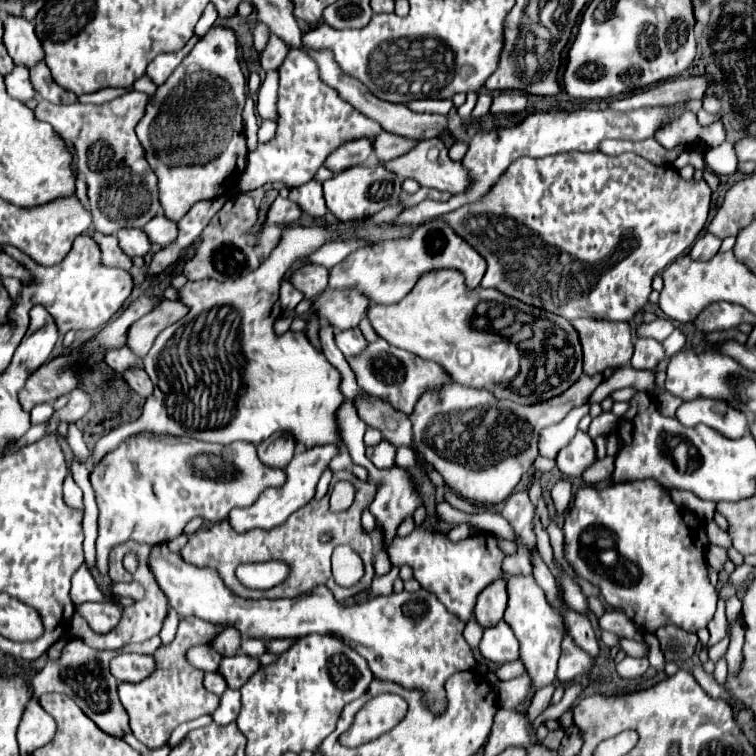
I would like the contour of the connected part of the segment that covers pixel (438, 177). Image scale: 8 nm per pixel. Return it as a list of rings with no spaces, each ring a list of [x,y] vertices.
[[[431,138],[431,140],[423,140],[419,142],[415,148],[411,148],[407,154],[391,160],[385,164],[385,168],[389,168],[391,172],[395,172],[401,178],[413,178],[417,180],[421,186],[429,186],[429,188],[437,188],[441,192],[449,192],[449,194],[461,194],[471,186],[471,176],[469,170],[461,164],[449,158],[447,154],[447,146],[441,138]]]

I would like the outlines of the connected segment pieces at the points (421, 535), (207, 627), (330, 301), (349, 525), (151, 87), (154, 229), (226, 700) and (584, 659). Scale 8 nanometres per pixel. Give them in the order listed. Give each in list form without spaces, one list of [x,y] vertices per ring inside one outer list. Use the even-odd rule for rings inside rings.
[[[417,526],[407,536],[395,536],[393,544],[389,546],[389,558],[395,566],[409,564],[419,580],[421,588],[435,594],[439,602],[445,604],[449,612],[459,616],[463,622],[468,622],[473,617],[473,604],[477,596],[497,578],[503,578],[503,558],[507,554],[499,548],[495,534],[491,532],[475,532],[473,536],[451,542],[441,532],[431,532],[423,526]]]
[[[199,618],[181,620],[175,640],[167,646],[161,646],[155,652],[157,672],[153,672],[153,676],[137,684],[131,684],[131,682],[119,684],[119,696],[129,714],[129,726],[135,732],[137,740],[141,740],[145,746],[161,748],[163,744],[167,744],[173,728],[177,728],[179,722],[195,720],[203,714],[211,714],[217,708],[219,696],[213,696],[203,688],[203,672],[185,662],[185,650],[191,646],[207,644],[209,638],[221,630],[223,626],[213,626]]]
[[[329,288],[313,302],[313,308],[321,318],[329,320],[337,330],[357,328],[359,322],[367,316],[369,298],[357,290],[331,292]]]
[[[349,470],[335,472],[327,496],[323,500],[311,500],[309,504],[299,508],[297,512],[293,512],[289,516],[289,520],[285,524],[271,528],[271,530],[255,528],[255,530],[239,534],[229,526],[227,520],[223,520],[223,522],[213,524],[209,530],[199,530],[193,536],[189,536],[189,542],[181,550],[181,556],[191,564],[217,568],[221,578],[225,580],[225,584],[229,584],[229,588],[233,588],[233,592],[237,592],[239,596],[245,596],[245,598],[293,598],[293,596],[301,596],[305,592],[313,590],[317,584],[327,584],[331,588],[331,592],[335,594],[335,598],[339,602],[345,602],[347,598],[355,596],[357,592],[367,590],[371,586],[371,580],[375,574],[373,572],[373,542],[371,542],[371,536],[361,532],[361,514],[371,504],[375,494],[377,494],[375,484],[361,482]],[[341,478],[355,484],[357,496],[355,496],[355,502],[351,508],[347,508],[343,512],[331,512],[329,510],[329,494],[331,494],[331,488],[335,486],[335,482],[339,482]],[[323,532],[333,532],[333,540],[329,544],[319,542],[319,536]],[[339,544],[351,546],[363,558],[363,564],[365,564],[363,578],[351,588],[341,588],[339,584],[335,584],[333,574],[331,574],[331,552]],[[267,560],[285,560],[291,566],[291,576],[283,584],[269,588],[269,590],[253,590],[253,588],[245,588],[243,584],[239,584],[239,580],[235,578],[235,568],[241,562],[267,562]]]
[[[143,76],[143,78],[139,78],[139,80],[133,84],[133,90],[147,92],[149,96],[153,96],[153,94],[155,94],[155,90],[157,90],[157,84],[155,84],[149,76]]]
[[[161,214],[157,218],[153,218],[143,230],[147,232],[149,240],[153,240],[153,244],[161,246],[161,248],[167,246],[167,244],[171,244],[177,238],[177,234],[179,234],[177,222],[169,220],[169,218],[161,216]]]
[[[225,690],[225,694],[221,696],[219,708],[213,712],[213,720],[219,726],[231,724],[237,720],[239,710],[241,710],[241,692],[239,690]]]
[[[569,632],[563,636],[563,644],[561,644],[563,652],[559,658],[559,670],[557,670],[557,680],[561,682],[571,682],[575,680],[579,674],[583,674],[583,670],[593,670],[595,666],[595,658],[589,656],[583,648],[579,648],[575,644],[575,640],[569,636]]]

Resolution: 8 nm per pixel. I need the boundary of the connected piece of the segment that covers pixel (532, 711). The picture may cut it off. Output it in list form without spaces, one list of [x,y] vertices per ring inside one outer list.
[[[553,684],[543,686],[543,688],[539,688],[539,690],[537,690],[537,694],[535,694],[535,698],[533,698],[531,706],[527,708],[527,714],[529,714],[529,718],[531,718],[531,720],[535,720],[535,718],[537,718],[537,716],[547,708],[547,704],[549,704],[549,700],[551,700],[553,692],[555,692],[555,686],[553,686]]]

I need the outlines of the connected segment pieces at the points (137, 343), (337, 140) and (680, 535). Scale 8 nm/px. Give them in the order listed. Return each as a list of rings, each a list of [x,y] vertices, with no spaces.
[[[163,300],[153,312],[145,314],[141,320],[137,320],[133,324],[133,328],[129,330],[129,348],[133,348],[133,352],[137,352],[137,356],[143,358],[149,352],[149,348],[153,346],[155,338],[167,326],[181,320],[187,312],[189,312],[189,306],[185,306],[183,302]]]
[[[291,50],[279,66],[279,122],[277,134],[271,142],[259,144],[255,152],[249,152],[245,172],[239,178],[239,190],[251,192],[267,182],[283,182],[289,188],[309,182],[323,166],[325,156],[339,144],[355,140],[359,136],[377,136],[381,124],[367,118],[345,102],[333,88],[323,84],[317,66],[303,52]]]
[[[633,480],[621,482],[609,488],[583,486],[575,492],[575,498],[565,514],[565,560],[575,574],[601,588],[607,606],[623,610],[639,628],[655,632],[661,626],[675,624],[683,630],[697,632],[705,628],[717,606],[717,590],[709,582],[707,570],[707,528],[705,522],[687,508],[677,506],[669,490],[657,480]]]

